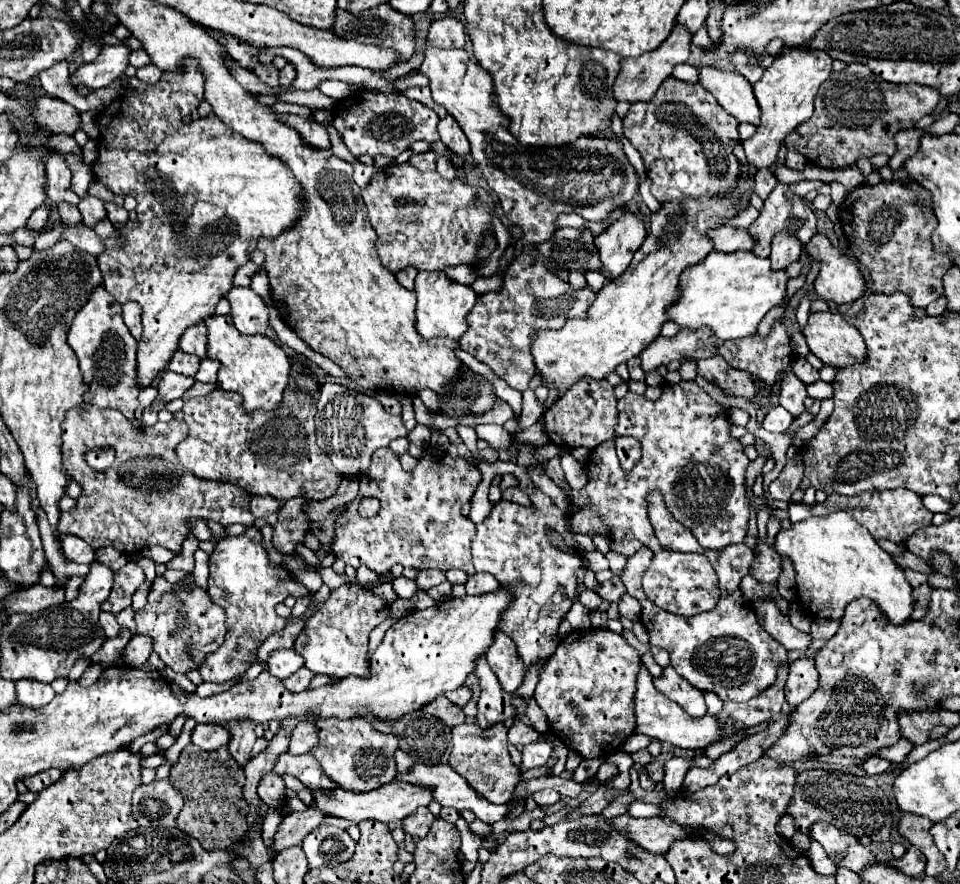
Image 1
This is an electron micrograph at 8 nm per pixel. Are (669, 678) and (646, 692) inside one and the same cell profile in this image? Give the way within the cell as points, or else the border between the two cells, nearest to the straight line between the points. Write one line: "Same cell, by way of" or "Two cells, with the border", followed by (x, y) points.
Two cells, with the border (653, 677), (655, 688), (667, 696), (669, 700), (679, 704), (691, 716), (700, 718), (708, 713)

